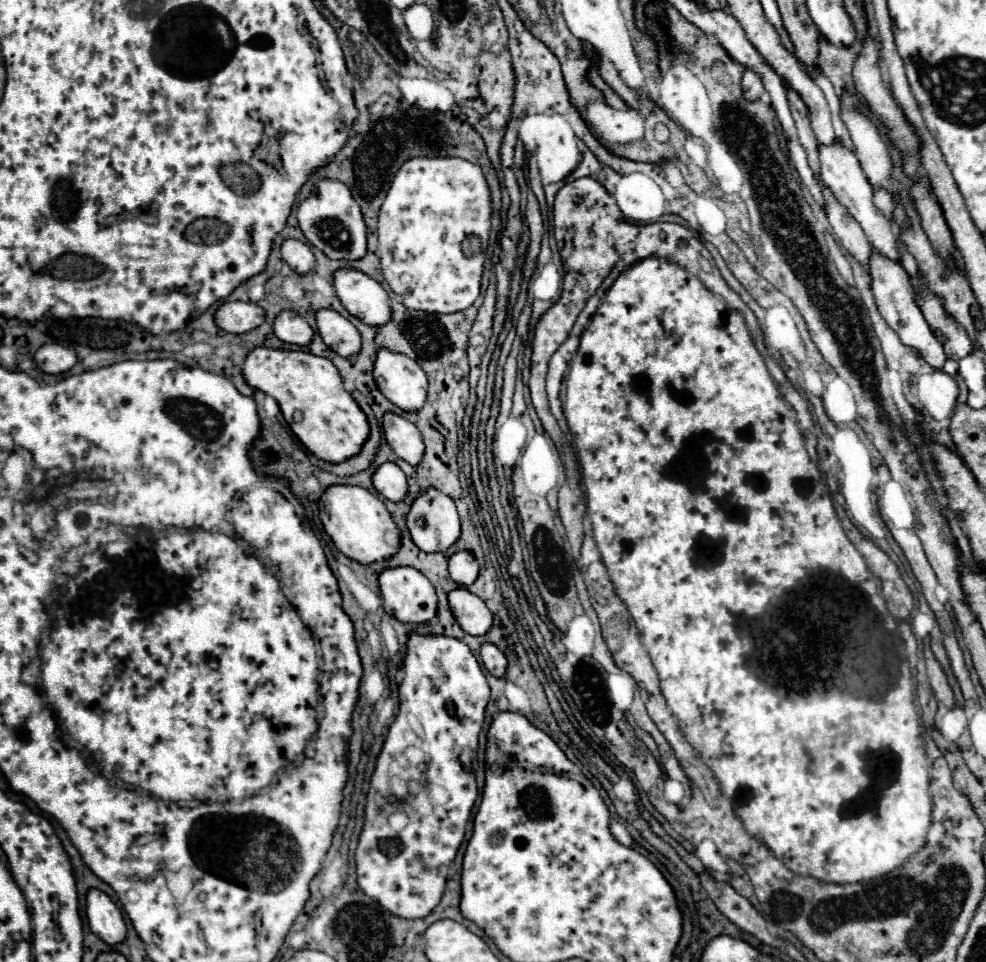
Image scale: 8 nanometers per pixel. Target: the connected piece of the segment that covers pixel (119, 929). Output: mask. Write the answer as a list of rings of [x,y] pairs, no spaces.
[[[89,890],[87,894],[87,918],[91,930],[107,944],[121,944],[127,936],[127,926],[123,922],[121,910],[111,902],[111,898],[99,890]]]

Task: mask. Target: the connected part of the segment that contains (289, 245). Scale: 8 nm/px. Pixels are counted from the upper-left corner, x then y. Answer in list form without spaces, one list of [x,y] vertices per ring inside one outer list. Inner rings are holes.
[[[285,240],[281,246],[281,256],[299,274],[307,274],[315,266],[315,256],[311,248],[307,248],[307,244],[299,240]]]

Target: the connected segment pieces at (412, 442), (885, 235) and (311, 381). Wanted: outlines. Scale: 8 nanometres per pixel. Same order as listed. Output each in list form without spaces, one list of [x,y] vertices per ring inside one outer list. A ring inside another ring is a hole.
[[[385,414],[383,428],[385,428],[385,438],[389,446],[401,460],[413,466],[417,466],[423,460],[425,444],[415,424],[411,424],[409,420],[397,414]]]
[[[841,142],[835,146],[819,146],[819,158],[821,158],[821,180],[825,186],[831,188],[831,192],[839,198],[839,202],[851,212],[851,216],[861,224],[863,232],[867,234],[871,246],[881,252],[883,256],[891,260],[899,260],[899,250],[895,244],[893,226],[879,214],[879,210],[873,206],[873,190],[867,180],[867,176],[861,172],[859,160],[853,152],[849,152]]]
[[[255,348],[249,352],[243,364],[243,376],[251,388],[273,396],[281,412],[291,426],[293,434],[305,444],[305,448],[325,462],[345,462],[357,456],[369,438],[369,422],[355,398],[343,388],[343,380],[333,368],[333,362],[309,352]],[[295,412],[301,412],[301,420],[295,422]]]

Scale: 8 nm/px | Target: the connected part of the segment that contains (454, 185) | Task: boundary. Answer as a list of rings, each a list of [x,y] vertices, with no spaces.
[[[413,158],[399,168],[379,212],[379,256],[385,280],[407,308],[451,314],[469,308],[479,298],[491,212],[487,180],[481,168],[467,160]]]

